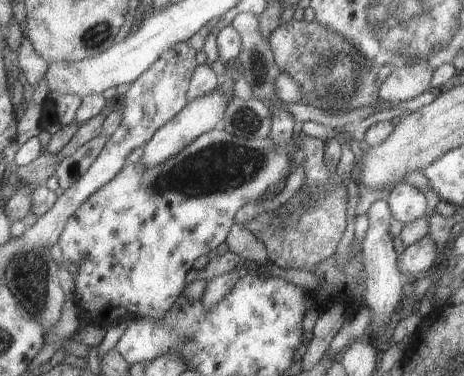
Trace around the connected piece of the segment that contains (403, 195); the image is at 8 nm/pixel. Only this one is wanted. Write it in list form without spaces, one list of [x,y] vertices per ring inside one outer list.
[[[400,182],[391,188],[387,203],[394,220],[402,224],[424,217],[426,200],[412,185]]]

